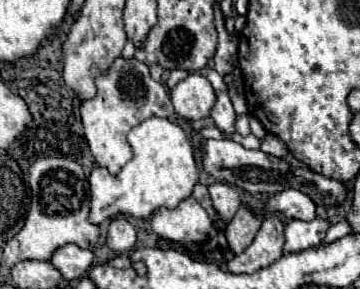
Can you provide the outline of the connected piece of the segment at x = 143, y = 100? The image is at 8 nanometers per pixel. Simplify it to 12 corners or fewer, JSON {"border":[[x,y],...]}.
{"border":[[118,57],[82,101],[98,165],[118,173],[126,135],[148,117],[176,119],[148,65]]}

